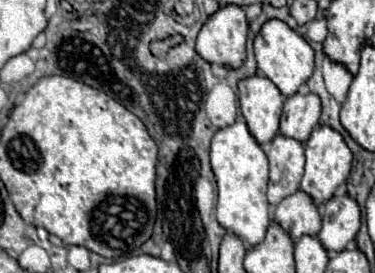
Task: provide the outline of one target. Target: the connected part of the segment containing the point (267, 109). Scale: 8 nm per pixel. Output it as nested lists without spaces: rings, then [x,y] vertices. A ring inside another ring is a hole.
[[[255,73],[253,77],[241,79],[239,87],[239,107],[251,135],[259,141],[271,141],[279,131],[279,117],[283,111],[283,93],[277,85]]]

